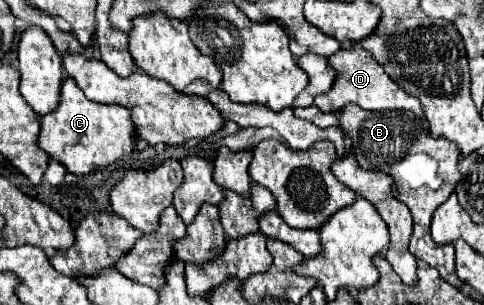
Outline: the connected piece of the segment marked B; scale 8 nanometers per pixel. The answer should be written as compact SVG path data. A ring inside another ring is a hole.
M346 105L340 111L340 129L350 137L352 153L360 167L392 175L392 193L410 209L414 219L410 253L438 269L440 277L450 285L462 287L462 281L454 273L454 247L440 247L430 237L434 211L450 197L460 181L460 171L456 167L460 157L458 145L442 137L430 137L410 111L364 111L358 105Z

